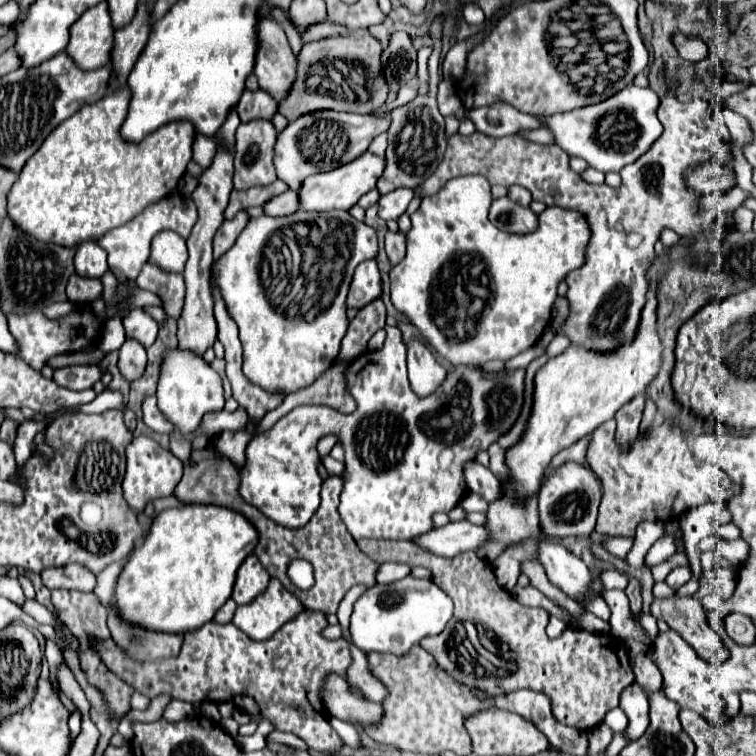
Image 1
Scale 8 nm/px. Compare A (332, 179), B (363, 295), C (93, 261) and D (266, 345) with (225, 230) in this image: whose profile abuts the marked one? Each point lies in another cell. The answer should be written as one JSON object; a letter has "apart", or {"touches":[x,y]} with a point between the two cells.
{"A":"apart","B":"apart","C":"apart","D":{"touches":[234,241]}}

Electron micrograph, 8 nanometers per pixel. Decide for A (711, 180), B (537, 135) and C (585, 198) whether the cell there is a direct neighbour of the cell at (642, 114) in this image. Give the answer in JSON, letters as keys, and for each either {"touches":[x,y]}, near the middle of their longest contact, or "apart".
{"A":"apart","B":{"touches":[549,132]},"C":{"touches":[653,142]}}

